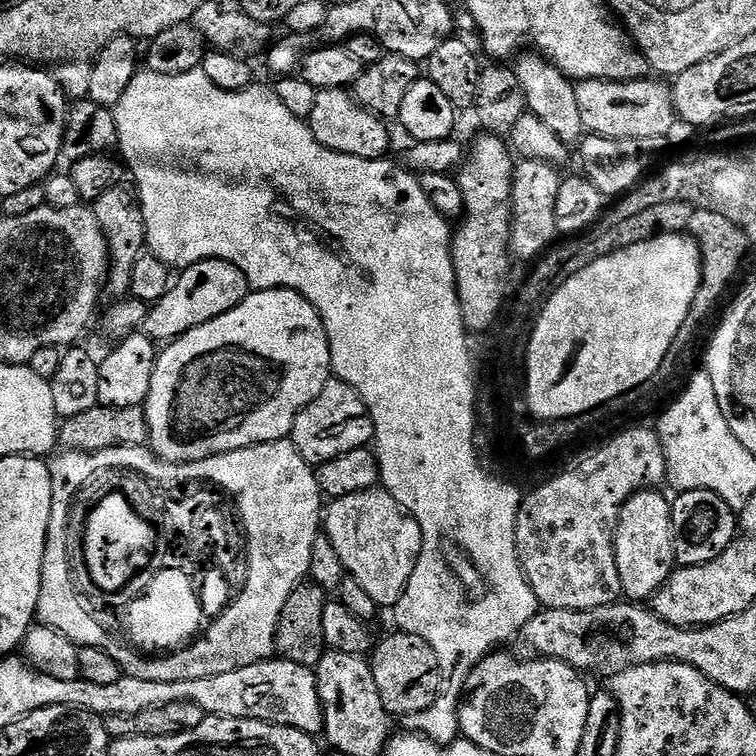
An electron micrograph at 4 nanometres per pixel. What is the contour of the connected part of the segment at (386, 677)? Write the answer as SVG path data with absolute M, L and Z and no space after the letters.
M411 630L396 632L371 649L370 663L378 694L382 694L382 706L386 706L389 717L413 716L436 701L440 689L440 667L433 641L424 640Z

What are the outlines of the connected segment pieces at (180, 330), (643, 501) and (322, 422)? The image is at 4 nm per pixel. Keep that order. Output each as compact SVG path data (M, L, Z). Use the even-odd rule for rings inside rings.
M197 259L195 263L188 269L185 267L179 273L181 276L176 276L171 281L168 292L149 307L142 330L151 340L157 342L177 340L182 334L194 330L194 326L202 326L234 310L248 297L250 291L248 276L242 274L242 270L238 270L238 266L234 266L229 260Z
M660 490L635 492L620 507L620 521L616 527L616 561L621 593L632 602L651 601L652 596L667 582L670 574L677 567L672 541L672 505L669 497L664 497Z
M333 378L322 386L322 394L318 394L318 398L298 414L290 439L306 463L319 466L331 460L339 461L340 456L350 454L350 450L369 447L375 435L372 416L359 392L346 382Z

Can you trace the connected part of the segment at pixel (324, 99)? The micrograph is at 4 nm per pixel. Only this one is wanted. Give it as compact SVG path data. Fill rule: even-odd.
M342 88L319 89L310 117L310 127L316 141L335 152L367 160L378 160L389 155L389 125L381 120L376 113L363 108L351 91Z

